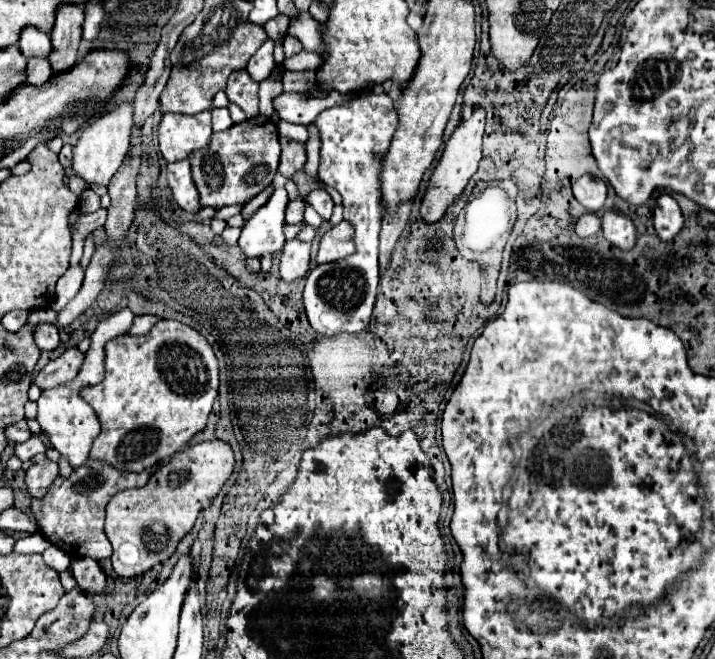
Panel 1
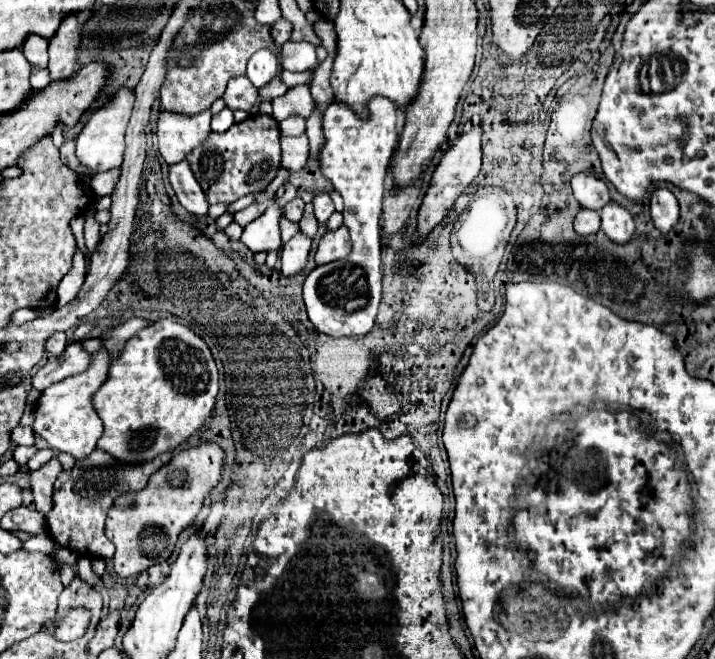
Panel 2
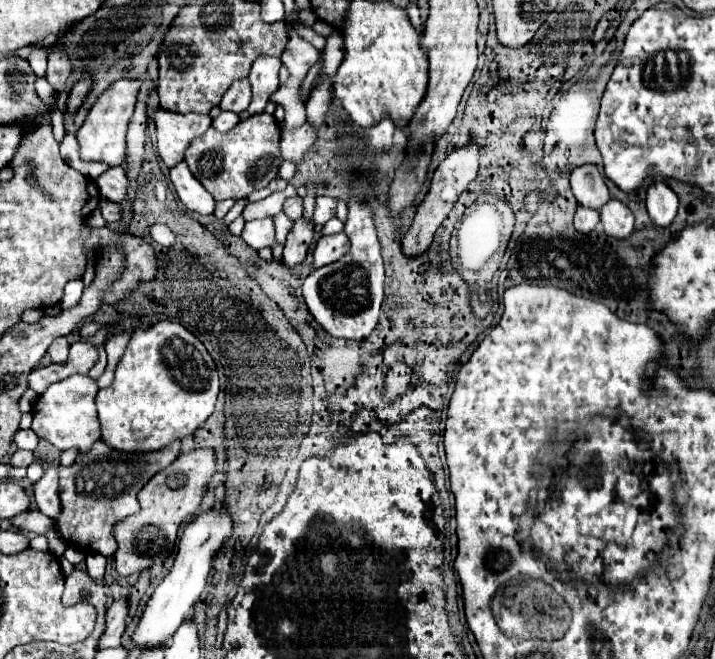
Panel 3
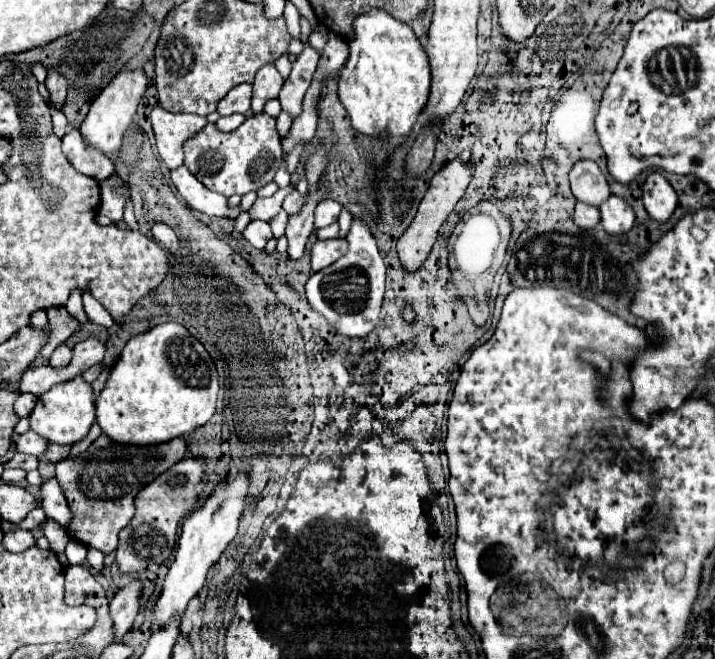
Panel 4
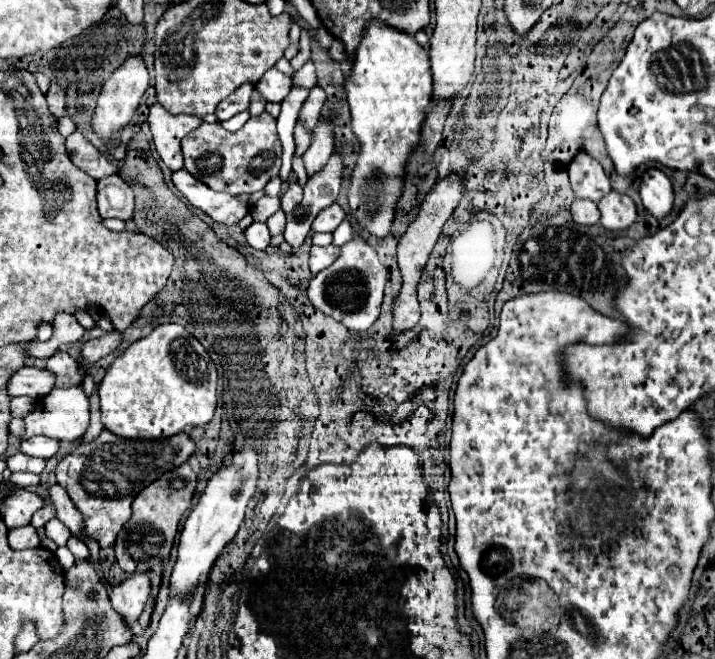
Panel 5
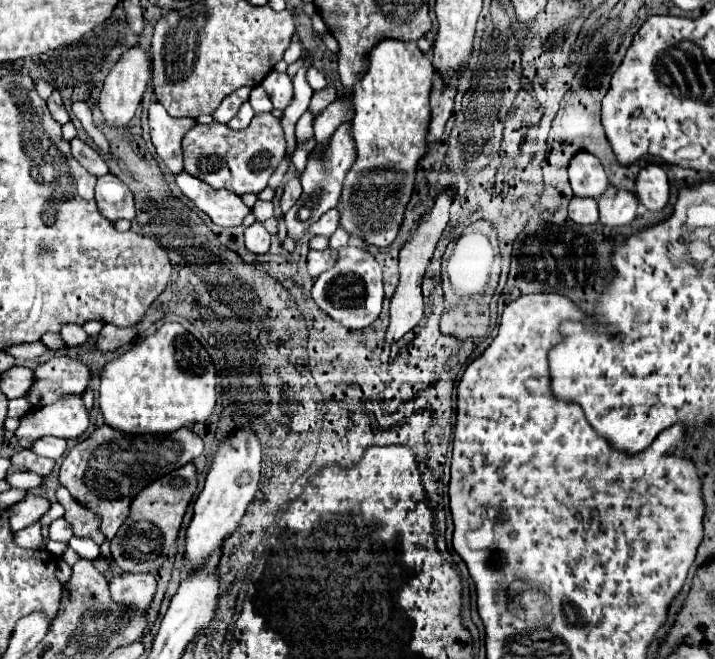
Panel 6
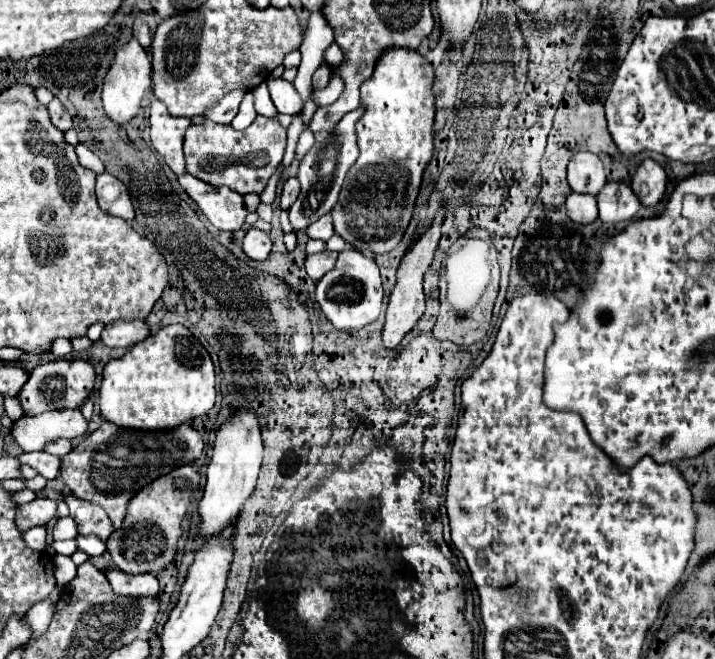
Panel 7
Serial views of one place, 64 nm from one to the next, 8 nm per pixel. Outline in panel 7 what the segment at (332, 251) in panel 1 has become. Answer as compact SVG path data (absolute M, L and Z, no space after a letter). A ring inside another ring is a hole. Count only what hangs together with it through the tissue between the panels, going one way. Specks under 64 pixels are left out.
M326 250L320 254L308 254L308 258L306 258L308 276L312 280L320 280L328 270L334 268L336 258L338 258L338 252L332 252L332 250Z

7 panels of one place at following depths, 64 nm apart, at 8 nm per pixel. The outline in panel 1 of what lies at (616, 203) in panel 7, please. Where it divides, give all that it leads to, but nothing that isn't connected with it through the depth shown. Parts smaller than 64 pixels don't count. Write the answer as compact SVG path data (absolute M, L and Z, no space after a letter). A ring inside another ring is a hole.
M608 210L602 216L602 234L610 244L624 252L632 250L636 244L636 226L628 216L622 216L614 210Z

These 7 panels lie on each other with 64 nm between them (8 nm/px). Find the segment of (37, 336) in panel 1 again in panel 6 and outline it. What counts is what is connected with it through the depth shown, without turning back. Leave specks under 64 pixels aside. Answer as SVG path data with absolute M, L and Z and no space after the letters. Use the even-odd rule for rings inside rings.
M54 356L36 368L36 386L28 400L32 408L56 402L62 394L82 394L88 386L90 370L80 360Z

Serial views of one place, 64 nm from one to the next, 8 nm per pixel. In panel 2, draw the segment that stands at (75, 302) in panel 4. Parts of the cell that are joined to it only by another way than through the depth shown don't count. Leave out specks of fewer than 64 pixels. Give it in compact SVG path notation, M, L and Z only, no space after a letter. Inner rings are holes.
M78 248L74 258L72 258L72 268L70 272L60 280L58 286L58 300L56 300L56 308L66 306L70 300L76 298L76 294L80 292L80 286L84 282L84 274L86 274L86 262L84 262L84 254Z

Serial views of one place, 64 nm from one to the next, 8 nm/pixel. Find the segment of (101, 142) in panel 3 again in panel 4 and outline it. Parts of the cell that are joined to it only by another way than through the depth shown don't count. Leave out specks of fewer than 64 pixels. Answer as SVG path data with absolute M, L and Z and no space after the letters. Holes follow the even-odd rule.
M142 70L120 72L110 80L110 84L92 102L88 116L80 126L80 134L82 134L82 138L84 138L84 142L90 150L98 150L100 154L104 154L110 160L116 160L120 156L124 134L130 128L130 122L136 114L136 108L142 100L142 94L144 94L146 86L148 86L148 78Z

